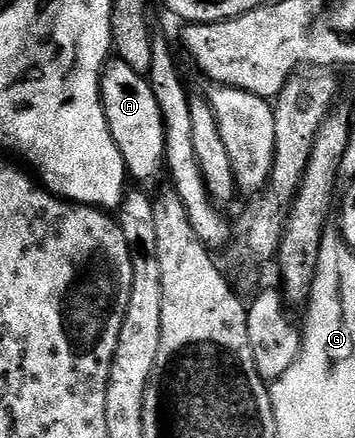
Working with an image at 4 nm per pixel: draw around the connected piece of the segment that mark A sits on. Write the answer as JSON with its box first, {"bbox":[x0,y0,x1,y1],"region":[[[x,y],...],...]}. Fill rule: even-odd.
{"bbox":[101,57,166,185],"region":[[[116,57],[110,58],[105,64],[105,72],[101,74],[101,103],[105,106],[107,125],[113,134],[115,145],[125,159],[125,165],[130,176],[138,179],[138,184],[149,185],[152,179],[157,179],[166,170],[165,159],[165,122],[163,113],[159,111],[159,101],[155,101],[155,93],[151,93],[151,85],[146,76],[135,73],[127,61]]]}

